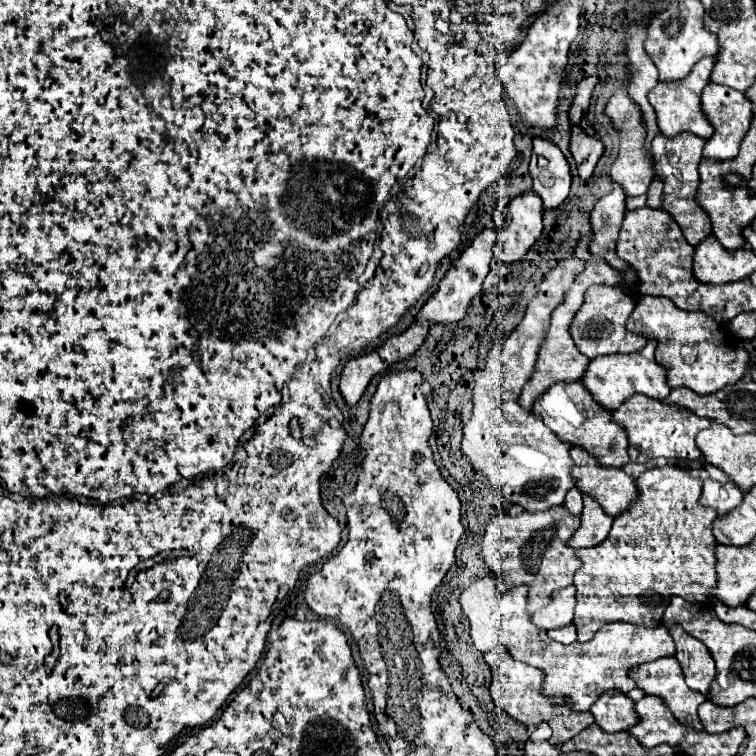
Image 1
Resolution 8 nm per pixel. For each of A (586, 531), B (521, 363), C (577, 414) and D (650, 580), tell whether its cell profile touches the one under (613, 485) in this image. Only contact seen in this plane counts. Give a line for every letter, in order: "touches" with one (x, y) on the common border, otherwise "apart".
A: touches (599, 505)
B: touches (572, 466)
C: touches (595, 457)
D: touches (633, 501)

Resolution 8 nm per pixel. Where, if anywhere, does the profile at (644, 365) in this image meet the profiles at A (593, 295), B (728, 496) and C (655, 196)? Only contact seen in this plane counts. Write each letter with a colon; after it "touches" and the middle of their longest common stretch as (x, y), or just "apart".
A: touches (620, 353)
B: apart
C: apart

